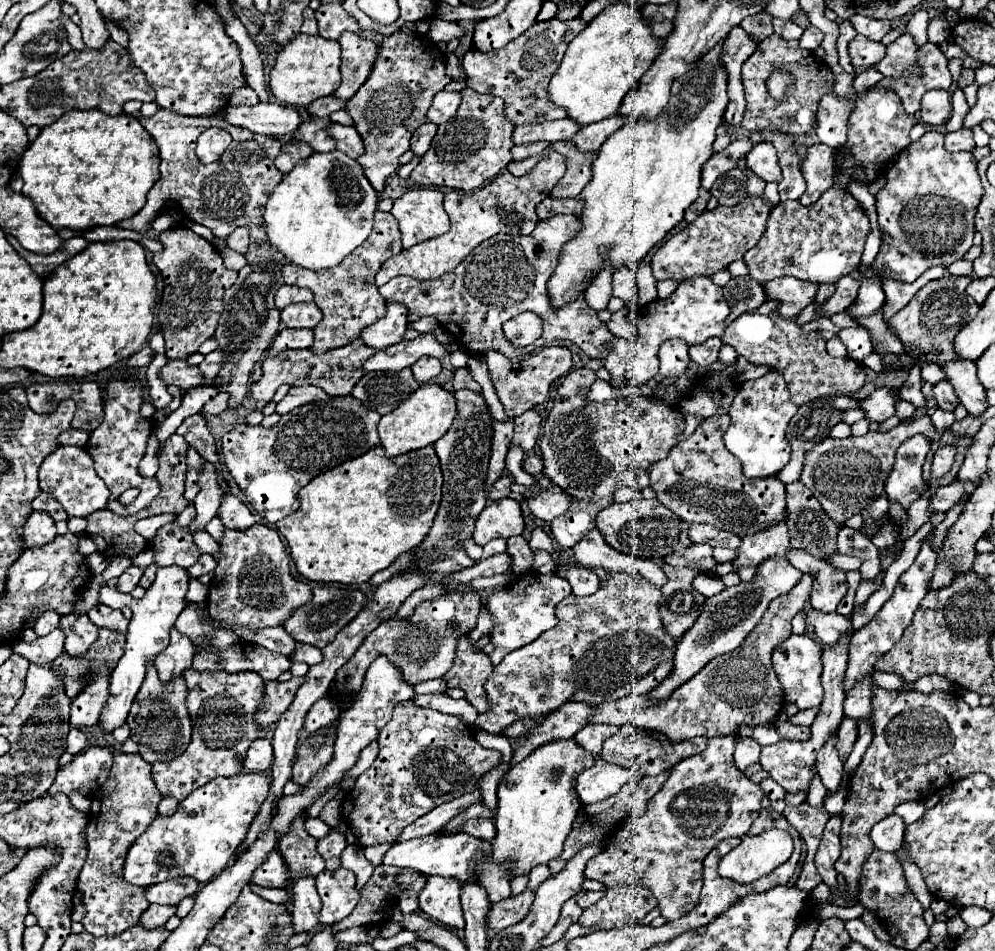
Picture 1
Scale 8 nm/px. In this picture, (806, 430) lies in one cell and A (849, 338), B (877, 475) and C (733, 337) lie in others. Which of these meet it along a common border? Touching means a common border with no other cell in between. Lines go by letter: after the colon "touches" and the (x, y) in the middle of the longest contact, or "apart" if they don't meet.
A: apart
B: touches (807, 452)
C: touches (825, 396)

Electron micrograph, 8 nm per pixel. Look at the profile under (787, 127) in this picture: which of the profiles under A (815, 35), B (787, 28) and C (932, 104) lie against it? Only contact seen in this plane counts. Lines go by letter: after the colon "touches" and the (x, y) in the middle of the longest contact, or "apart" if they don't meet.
A: touches (803, 48)
B: touches (784, 37)
C: apart

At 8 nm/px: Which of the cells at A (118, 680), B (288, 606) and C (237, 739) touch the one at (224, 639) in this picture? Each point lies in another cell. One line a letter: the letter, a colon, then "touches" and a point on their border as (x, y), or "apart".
A: touches (179, 614)
B: touches (208, 614)
C: touches (207, 670)

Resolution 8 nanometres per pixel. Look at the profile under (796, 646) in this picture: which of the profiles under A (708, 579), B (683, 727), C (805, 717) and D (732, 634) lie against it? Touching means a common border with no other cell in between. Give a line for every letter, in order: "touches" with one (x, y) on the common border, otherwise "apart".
A: apart
B: touches (774, 669)
C: touches (809, 708)
D: apart

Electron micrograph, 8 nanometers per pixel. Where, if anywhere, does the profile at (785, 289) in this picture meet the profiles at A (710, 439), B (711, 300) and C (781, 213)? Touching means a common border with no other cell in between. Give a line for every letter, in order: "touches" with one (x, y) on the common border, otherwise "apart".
A: apart
B: apart
C: touches (794, 278)

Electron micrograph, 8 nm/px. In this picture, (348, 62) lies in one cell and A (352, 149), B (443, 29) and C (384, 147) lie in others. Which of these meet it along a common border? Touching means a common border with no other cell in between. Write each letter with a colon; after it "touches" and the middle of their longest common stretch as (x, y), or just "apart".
A: apart
B: apart
C: touches (374, 57)

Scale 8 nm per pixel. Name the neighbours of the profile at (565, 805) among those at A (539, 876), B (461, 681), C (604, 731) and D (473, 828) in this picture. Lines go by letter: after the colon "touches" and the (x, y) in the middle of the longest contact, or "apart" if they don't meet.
A: touches (536, 865)
B: apart
C: touches (584, 747)
D: touches (495, 829)

